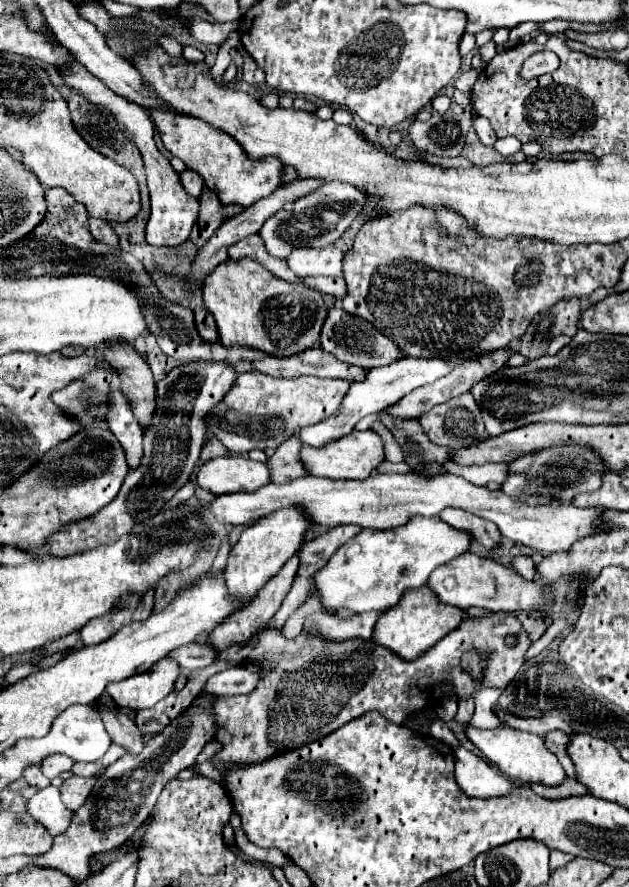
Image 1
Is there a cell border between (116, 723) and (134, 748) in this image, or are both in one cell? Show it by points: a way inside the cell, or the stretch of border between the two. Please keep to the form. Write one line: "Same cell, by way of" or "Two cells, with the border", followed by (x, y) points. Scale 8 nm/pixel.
Same cell, by way of (123, 736)

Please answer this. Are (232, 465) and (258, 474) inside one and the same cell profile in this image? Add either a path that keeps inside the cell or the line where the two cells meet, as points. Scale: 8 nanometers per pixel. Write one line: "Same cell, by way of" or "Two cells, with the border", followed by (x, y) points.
Same cell, by way of (253, 474)

